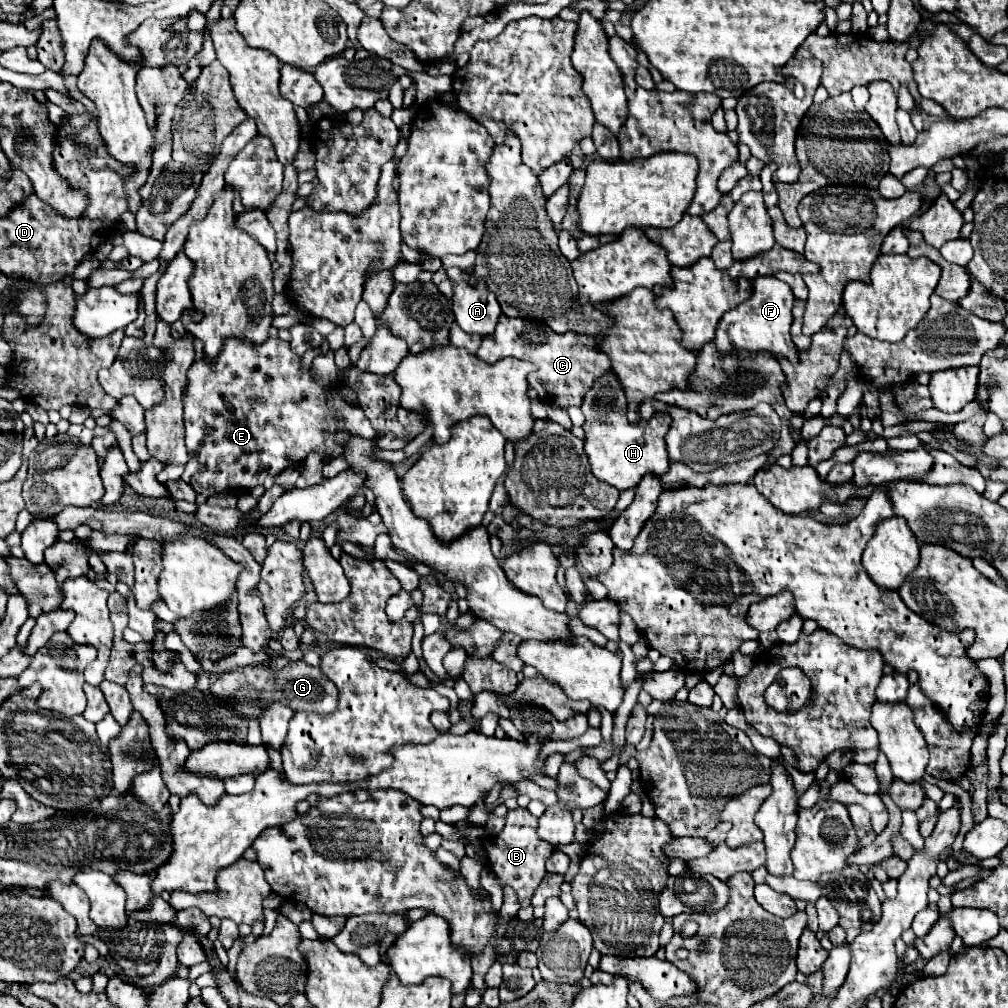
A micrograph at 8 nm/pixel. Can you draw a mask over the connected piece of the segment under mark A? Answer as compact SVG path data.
M454 278L452 312L464 332L480 336L492 334L502 314L496 294L488 290L488 284L482 278L476 280L472 288L458 288L458 280Z

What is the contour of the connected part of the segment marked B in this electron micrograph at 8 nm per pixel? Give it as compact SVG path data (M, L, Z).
M516 808L506 814L506 826L498 836L488 836L484 840L484 850L490 860L490 868L496 874L500 886L512 886L518 894L518 902L522 908L530 906L530 898L540 884L540 880L546 876L544 862L550 858L554 848L546 844L544 840L538 840L536 834L538 818L534 818L526 808Z

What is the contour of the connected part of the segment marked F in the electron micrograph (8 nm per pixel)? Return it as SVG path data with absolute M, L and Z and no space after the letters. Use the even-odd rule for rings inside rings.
M774 276L756 278L752 280L752 286L752 296L722 316L716 328L716 348L720 352L730 352L730 348L742 348L742 352L770 352L774 356L788 358L792 364L798 364L800 352L790 336L794 306L792 288Z

